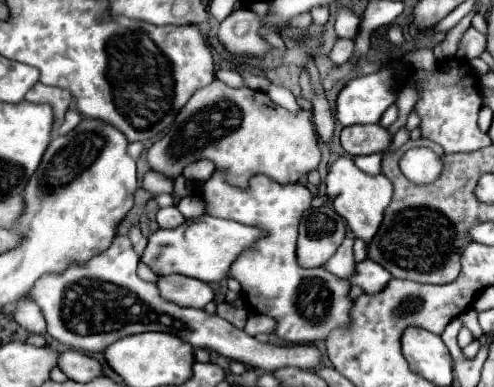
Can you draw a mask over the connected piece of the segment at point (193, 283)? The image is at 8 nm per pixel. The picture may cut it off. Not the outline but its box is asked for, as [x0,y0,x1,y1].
[158,274,214,308]

